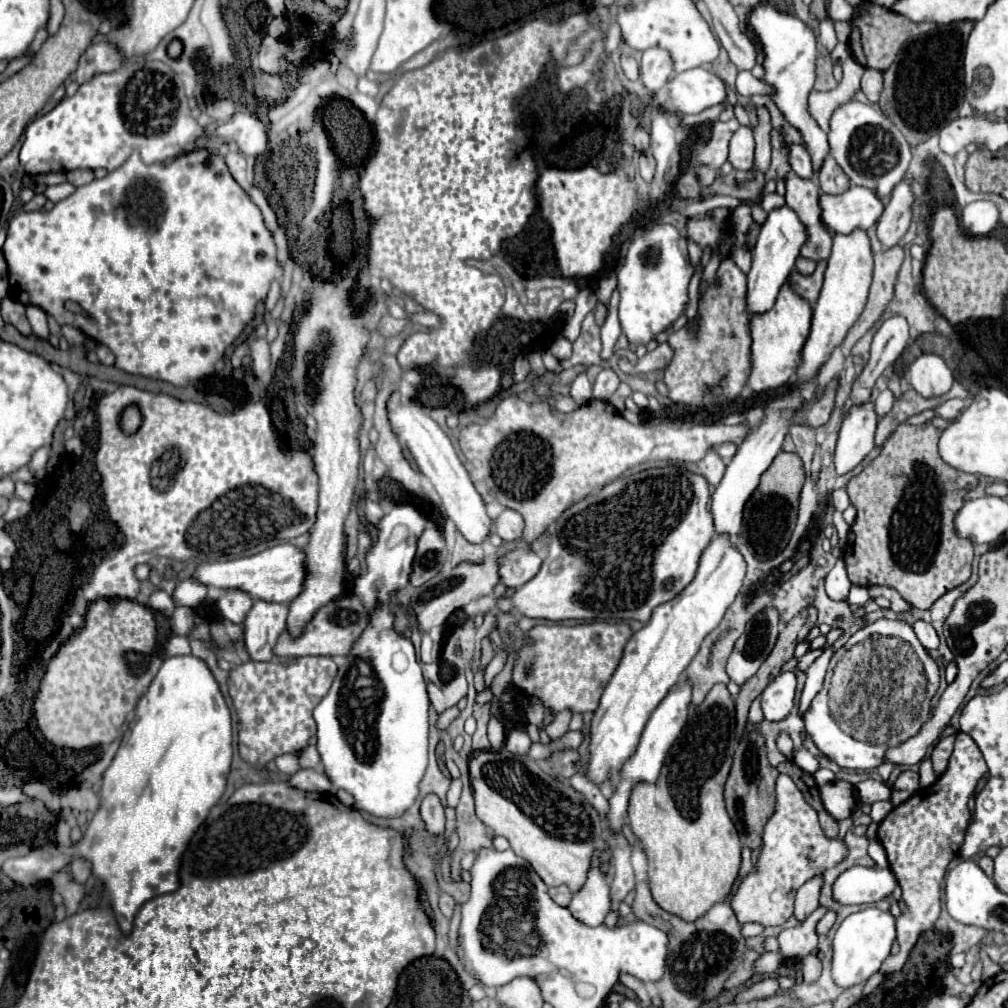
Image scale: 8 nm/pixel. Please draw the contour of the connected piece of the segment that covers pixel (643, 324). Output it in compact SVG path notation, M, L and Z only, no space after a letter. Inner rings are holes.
M654 224L650 232L636 236L628 248L626 264L618 270L620 324L632 344L648 344L666 326L676 322L688 304L688 282L694 274L686 240L670 224Z

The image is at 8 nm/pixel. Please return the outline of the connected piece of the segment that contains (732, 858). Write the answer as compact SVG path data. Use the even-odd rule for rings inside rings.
M716 684L704 702L696 706L680 734L674 742L660 778L654 784L638 782L630 794L630 826L642 848L648 854L648 882L654 900L660 908L676 914L688 922L700 918L716 902L722 902L738 876L740 870L740 838L724 806L724 782L732 766L732 754L736 750L736 708L734 696L730 696L726 684Z

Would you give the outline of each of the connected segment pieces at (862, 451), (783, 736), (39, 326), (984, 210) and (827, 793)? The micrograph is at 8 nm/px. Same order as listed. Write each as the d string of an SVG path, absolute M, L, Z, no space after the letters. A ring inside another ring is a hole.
M872 400L856 404L848 410L848 414L842 420L834 456L834 466L838 474L850 472L874 448L876 424L878 414L874 410Z
M780 732L780 734L778 734L776 746L778 746L778 750L780 750L788 760L794 758L794 744L792 744L792 738L790 738L786 732Z
M26 306L26 318L32 329L35 328L36 336L43 340L46 339L46 337L49 337L50 331L48 327L47 314L42 310L42 308L38 308L38 306ZM37 331L42 331L42 335L39 335Z
M978 200L968 204L960 214L960 224L966 234L988 236L1000 222L998 206L990 200Z
M834 780L834 782L824 784L820 788L820 798L822 798L826 812L830 816L834 816L836 820L844 820L844 818L852 816L852 810L856 808L854 786L844 780L838 780L838 782Z

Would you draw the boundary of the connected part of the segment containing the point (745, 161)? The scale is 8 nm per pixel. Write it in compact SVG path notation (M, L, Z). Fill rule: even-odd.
M740 126L730 140L728 162L736 170L750 170L754 164L754 138L748 126Z

